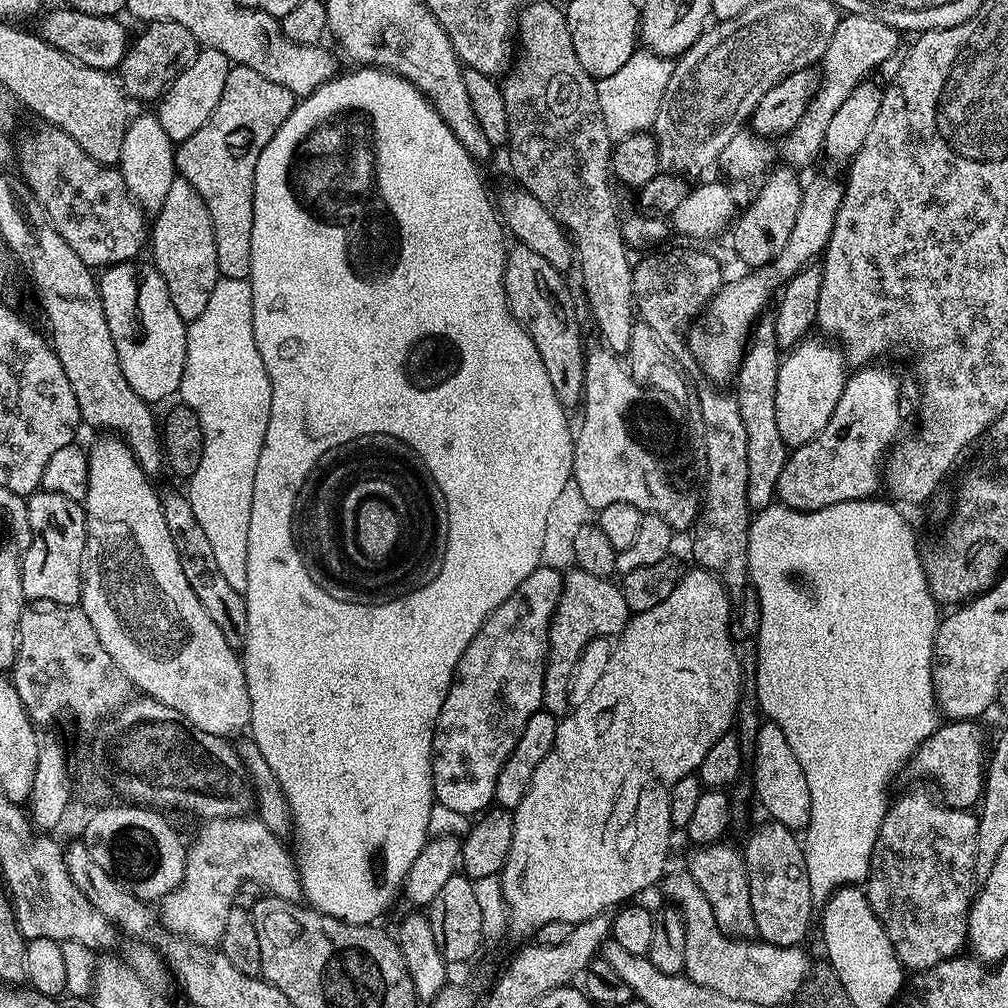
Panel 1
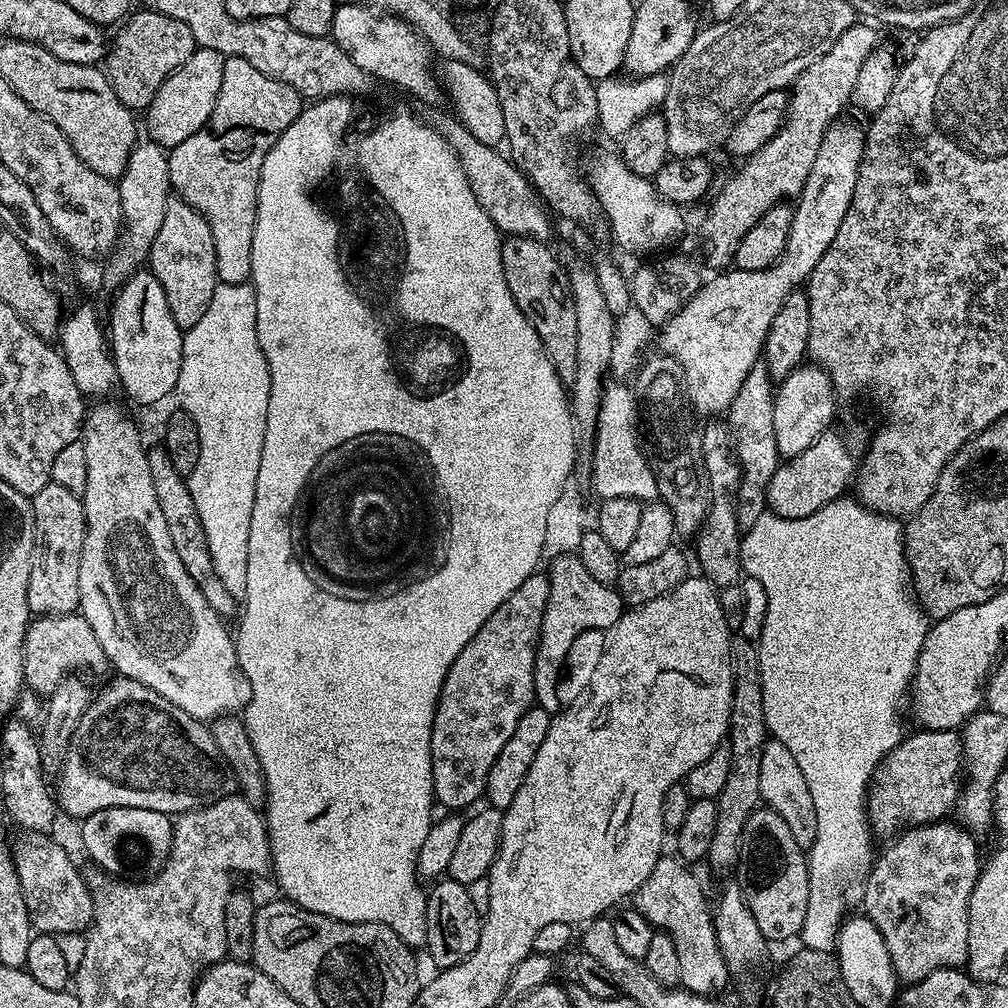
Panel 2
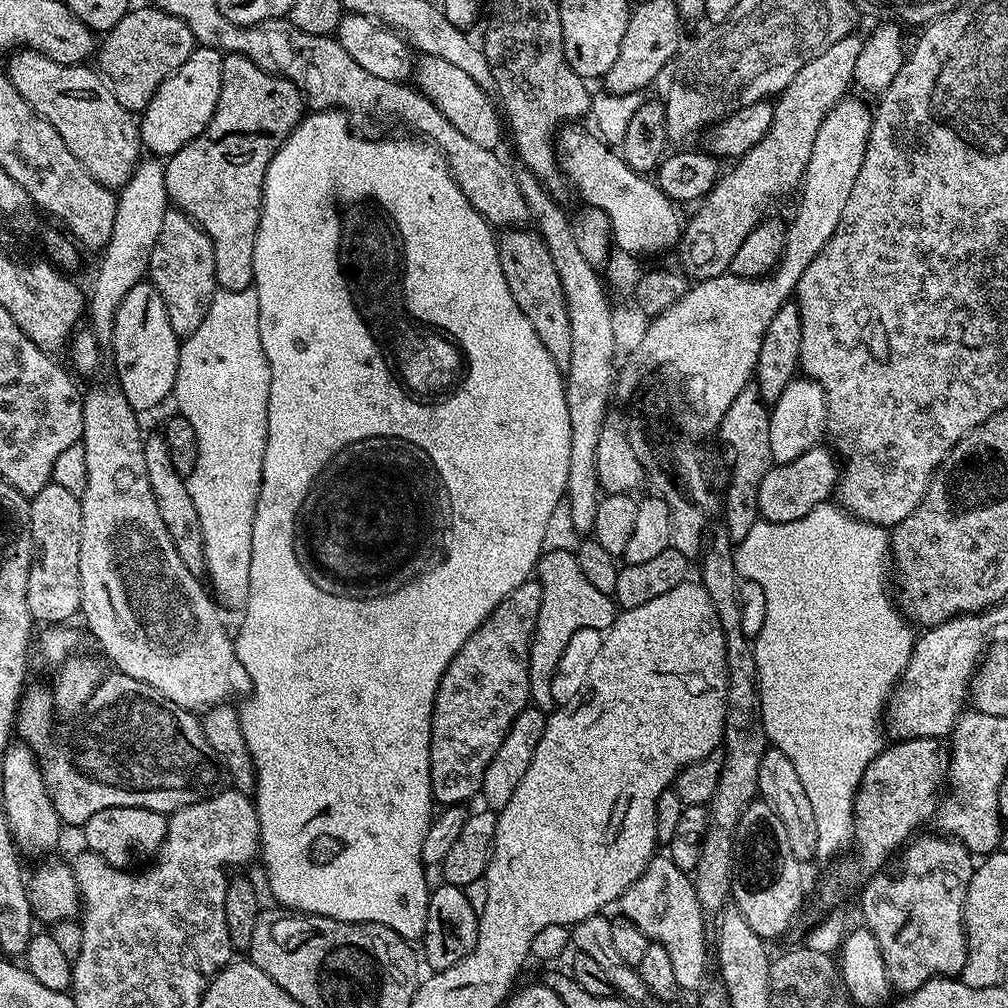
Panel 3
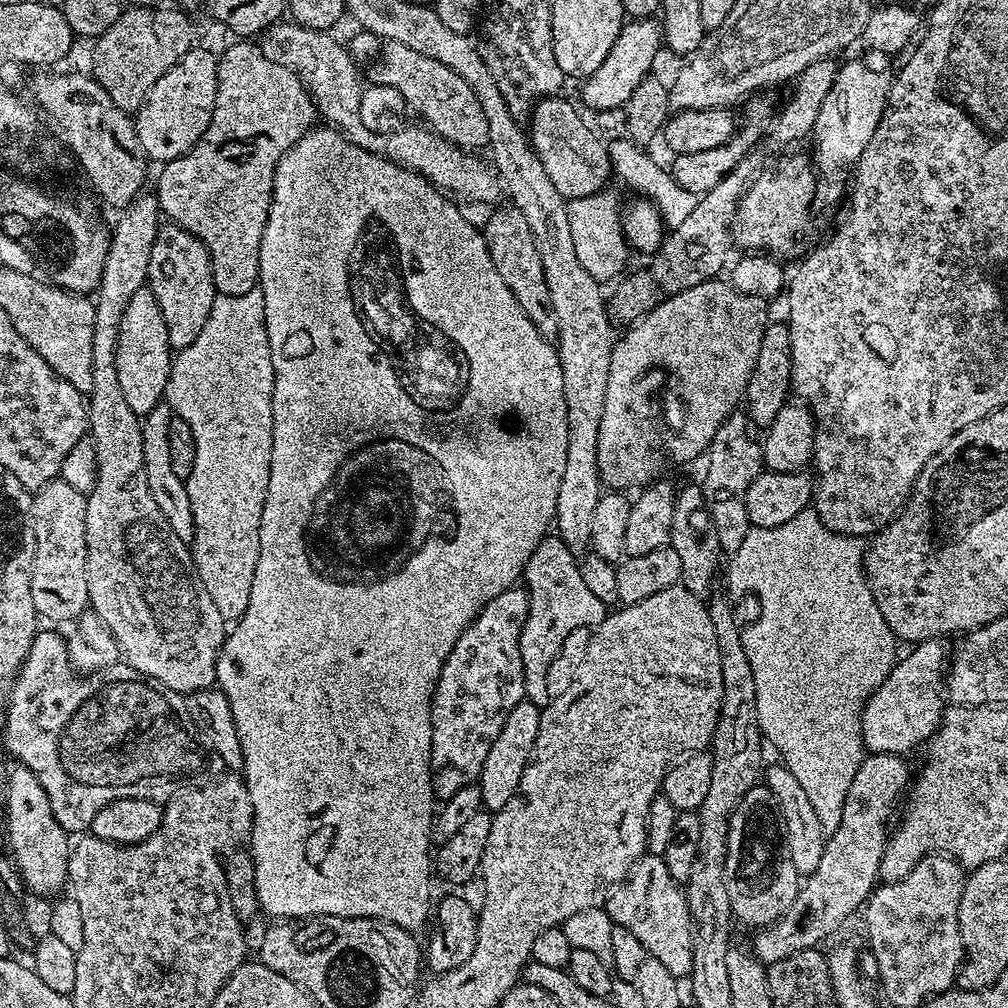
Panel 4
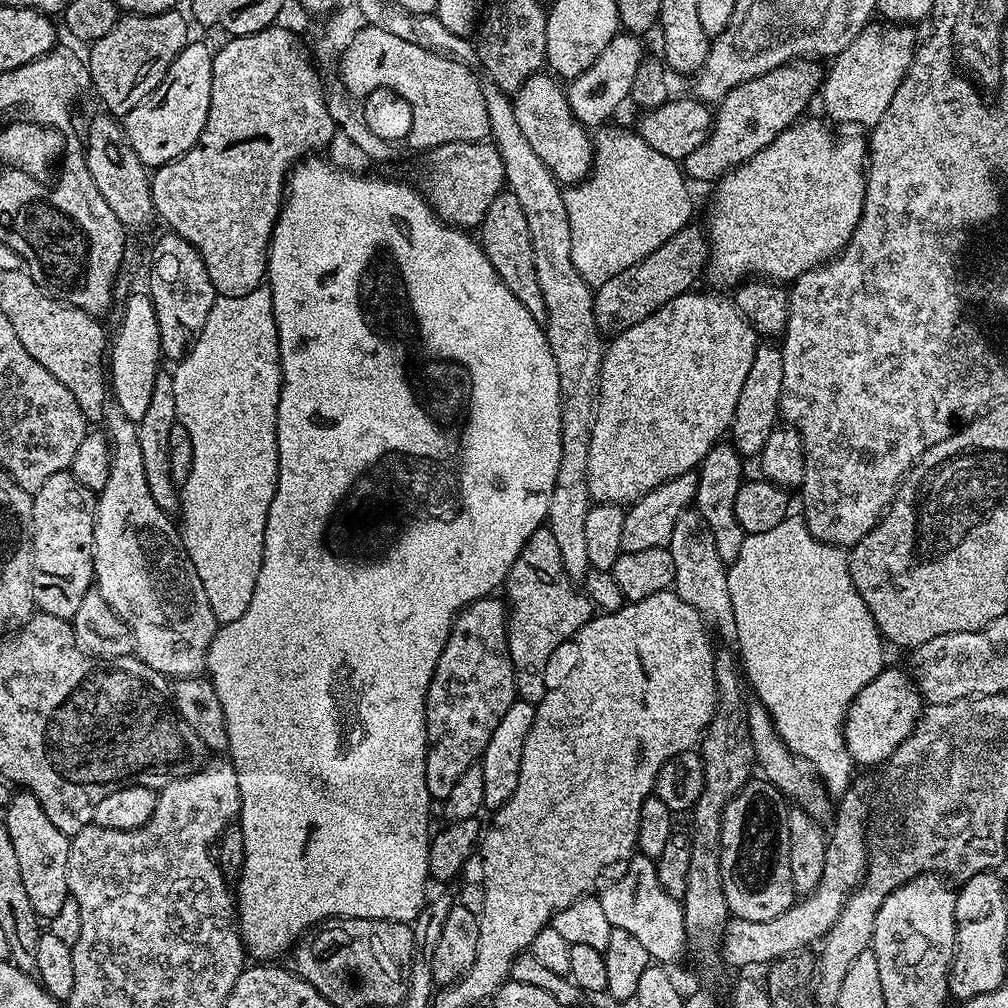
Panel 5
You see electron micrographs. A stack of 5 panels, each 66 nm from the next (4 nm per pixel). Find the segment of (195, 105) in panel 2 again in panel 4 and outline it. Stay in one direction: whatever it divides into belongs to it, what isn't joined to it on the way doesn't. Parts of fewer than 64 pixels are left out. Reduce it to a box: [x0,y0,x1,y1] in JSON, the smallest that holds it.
[134,46,217,162]

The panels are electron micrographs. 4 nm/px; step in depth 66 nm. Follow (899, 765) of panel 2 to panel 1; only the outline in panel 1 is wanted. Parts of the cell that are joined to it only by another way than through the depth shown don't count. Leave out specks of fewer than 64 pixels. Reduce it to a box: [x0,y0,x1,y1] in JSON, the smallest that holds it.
[911,720,986,809]

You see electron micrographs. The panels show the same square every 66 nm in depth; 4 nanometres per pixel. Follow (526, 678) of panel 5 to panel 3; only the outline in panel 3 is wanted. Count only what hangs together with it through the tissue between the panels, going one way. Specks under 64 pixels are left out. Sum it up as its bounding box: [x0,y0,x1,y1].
[528,548,618,710]

